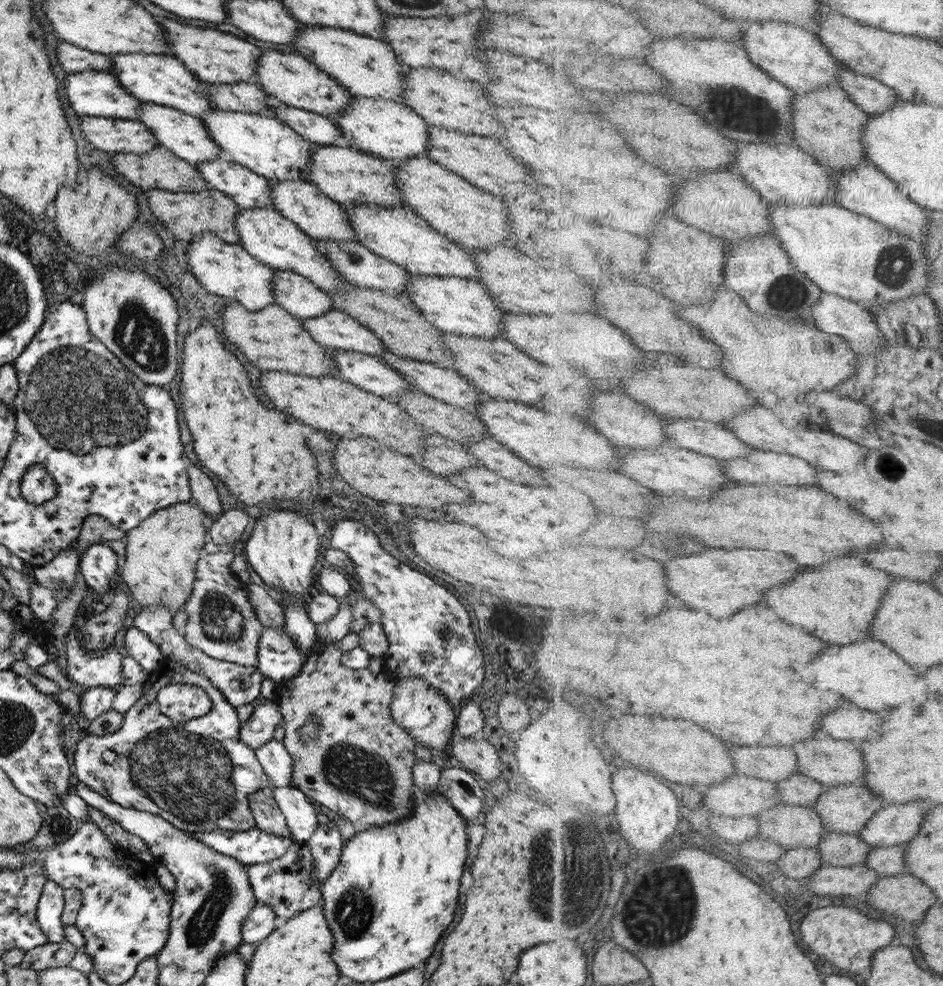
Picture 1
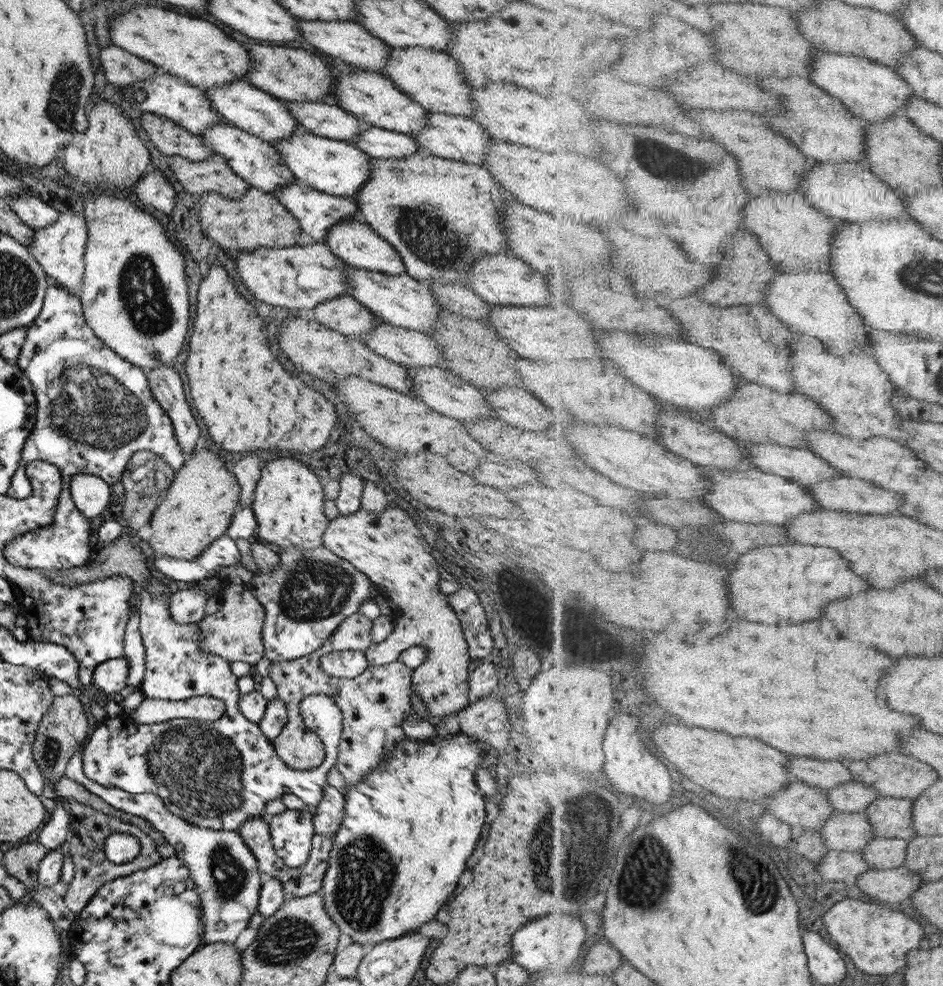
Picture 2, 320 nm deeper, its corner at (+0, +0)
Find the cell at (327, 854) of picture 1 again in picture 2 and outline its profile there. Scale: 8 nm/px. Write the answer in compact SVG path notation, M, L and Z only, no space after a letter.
M325 785L322 788L321 800L315 805L312 814L314 834L331 836L340 825L344 798L334 786Z

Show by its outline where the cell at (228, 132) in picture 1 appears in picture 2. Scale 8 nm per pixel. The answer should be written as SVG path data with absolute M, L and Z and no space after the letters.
M301 131L287 139L279 139L272 145L280 152L287 170L298 182L325 194L354 198L369 177L371 158L347 141L330 140Z

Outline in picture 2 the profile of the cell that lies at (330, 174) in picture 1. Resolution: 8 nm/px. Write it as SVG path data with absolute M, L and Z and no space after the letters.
M414 152L405 158L381 160L371 157L369 177L354 200L360 219L397 251L405 273L420 283L436 280L441 284L465 286L468 268L476 258L509 250L499 216L500 206L507 204L507 194L479 165L421 152Z

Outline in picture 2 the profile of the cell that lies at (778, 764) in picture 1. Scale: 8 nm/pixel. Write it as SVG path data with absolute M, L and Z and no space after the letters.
M791 755L789 775L792 779L829 790L840 784L854 780L854 774L844 762L823 760L816 757L799 757Z

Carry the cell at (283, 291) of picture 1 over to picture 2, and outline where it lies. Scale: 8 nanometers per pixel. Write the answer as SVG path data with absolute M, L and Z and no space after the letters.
M351 295L324 300L307 315L311 320L348 337L361 337L381 323Z

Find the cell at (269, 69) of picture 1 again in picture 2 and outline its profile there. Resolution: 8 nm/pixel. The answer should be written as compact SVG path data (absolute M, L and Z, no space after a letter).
M360 70L356 73L335 76L334 84L335 106L343 109L343 112L351 114L353 118L363 122L366 126L382 128L405 135L415 135L425 127L425 121L429 112L415 104L404 92L401 92L396 84L381 74L371 70Z

